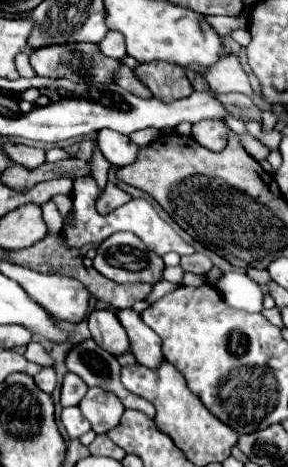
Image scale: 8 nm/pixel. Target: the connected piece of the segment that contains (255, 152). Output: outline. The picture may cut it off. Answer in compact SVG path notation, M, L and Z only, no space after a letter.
M239 136L239 140L241 140L243 148L249 152L249 156L253 156L257 162L265 160L269 156L269 148L263 146L257 138L253 138L253 136Z

